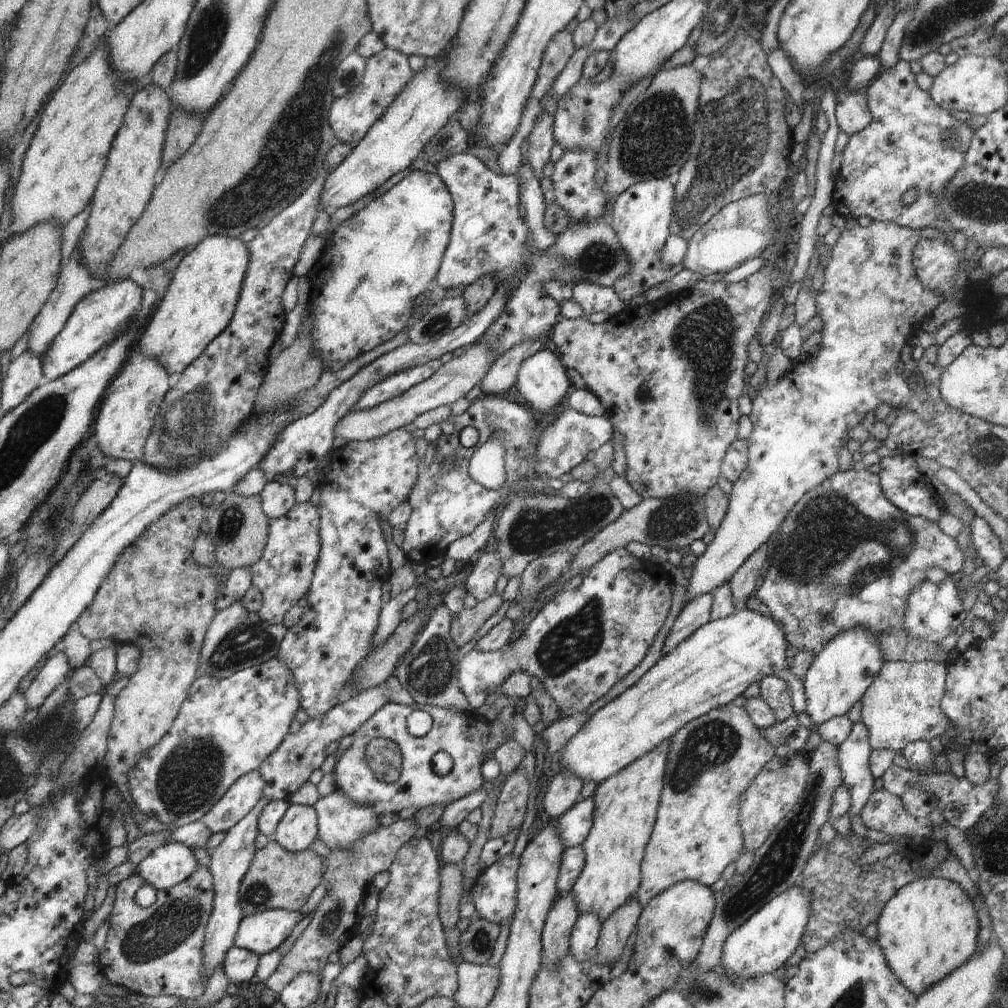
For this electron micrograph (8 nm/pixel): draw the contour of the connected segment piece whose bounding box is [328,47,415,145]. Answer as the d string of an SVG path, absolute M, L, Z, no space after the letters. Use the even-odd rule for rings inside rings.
M384 48L378 54L366 59L365 73L352 89L352 92L335 98L329 110L333 133L344 143L358 144L369 128L384 114L384 111L397 99L404 87L413 79L415 73L408 65L408 57L400 51Z

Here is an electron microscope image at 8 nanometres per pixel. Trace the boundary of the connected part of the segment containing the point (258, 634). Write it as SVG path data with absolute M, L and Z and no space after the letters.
M241 601L215 614L206 631L196 676L227 679L238 671L265 663L277 656L288 629L284 625L264 622L258 613L251 613Z

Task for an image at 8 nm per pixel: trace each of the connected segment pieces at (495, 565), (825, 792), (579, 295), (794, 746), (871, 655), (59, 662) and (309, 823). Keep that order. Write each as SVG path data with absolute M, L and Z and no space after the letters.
M483 553L476 561L473 571L466 578L465 589L477 602L482 602L496 593L496 582L503 574L502 561L492 553Z
M823 741L810 754L807 781L795 807L772 829L770 836L754 853L752 866L742 875L739 882L732 883L732 888L719 898L715 911L708 925L700 952L694 962L696 969L718 968L722 956L722 947L726 939L742 926L754 913L768 904L776 895L796 886L802 869L811 854L819 845L818 831L831 818L831 804L835 790L843 784L837 745Z
M585 280L573 282L572 298L580 304L584 316L594 312L608 312L613 317L623 308L621 298L612 287L603 287Z
M796 714L784 722L776 722L772 727L758 730L774 748L789 746L791 754L803 753L806 739L811 731L800 724Z
M866 629L840 633L814 657L803 678L805 711L816 727L834 717L846 715L861 700L886 660L881 655L879 640Z
M64 653L56 654L45 661L42 660L42 669L33 679L31 685L22 694L27 702L27 710L34 710L44 704L51 692L66 678L70 672L67 656Z
M290 805L272 838L284 850L295 853L310 849L317 838L317 812L308 805Z

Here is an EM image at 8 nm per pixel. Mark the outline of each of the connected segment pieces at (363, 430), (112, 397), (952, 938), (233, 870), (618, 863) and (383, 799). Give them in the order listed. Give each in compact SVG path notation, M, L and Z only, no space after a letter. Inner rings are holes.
M487 341L469 345L465 352L451 361L440 365L440 368L430 379L409 388L404 394L387 400L378 406L369 409L356 409L345 414L334 426L334 436L344 438L348 443L371 441L380 438L396 429L402 429L406 424L413 422L421 414L442 404L451 406L457 400L464 399L466 394L478 386L482 378L490 370L493 360L493 347Z
M129 352L128 355L125 366L106 388L91 432L97 440L97 447L108 461L130 460L133 463L142 458L143 448L154 426L158 409L171 387L168 384L169 374L166 369L154 359L145 357L140 352Z
M936 874L930 877L919 877L900 887L885 903L876 926L877 943L888 968L904 988L915 994L917 998L930 987L944 980L951 972L966 964L966 961L977 952L979 922L972 899L961 886Z
M263 796L244 818L241 818L230 828L226 833L225 839L211 851L209 871L213 876L214 898L213 909L205 928L202 943L203 963L201 974L206 979L204 982L207 982L212 976L215 968L223 962L227 950L234 945L236 931L238 930L240 921L244 918L239 905L240 883L257 849L255 838L259 833L257 826L260 813L270 801L269 798Z
M665 740L652 752L635 760L623 771L613 774L596 787L593 825L586 840L581 844L585 852L586 864L571 890L579 915L594 913L602 924L614 911L636 896L641 883L641 862L657 817L670 743L671 740Z
M399 703L385 704L369 721L361 724L353 734L354 742L341 754L340 760L335 765L334 782L336 790L342 791L354 804L369 805L372 812L379 817L385 813L397 815L403 808L416 808L422 810L426 806L444 806L445 808L457 800L476 792L484 784L480 768L494 752L484 752L488 744L490 727L484 720L479 720L474 710L458 712L444 707L420 706L418 703L403 705ZM422 709L433 718L433 727L426 736L415 737L408 732L406 719L414 710ZM436 752L448 752L453 760L453 767L447 775L438 775L432 771L432 756Z

